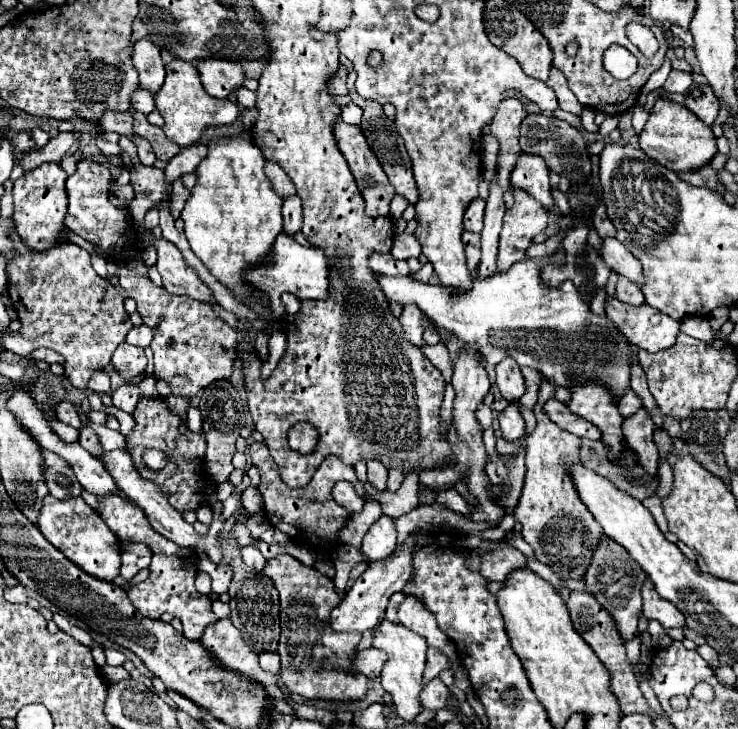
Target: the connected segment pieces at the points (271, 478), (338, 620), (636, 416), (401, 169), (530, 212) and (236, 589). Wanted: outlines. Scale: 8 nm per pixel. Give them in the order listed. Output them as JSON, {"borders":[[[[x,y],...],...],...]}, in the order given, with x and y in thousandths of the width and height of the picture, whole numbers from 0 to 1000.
{"borders":[[[[344,606],[337,612],[337,624],[341,628],[341,636],[352,642],[355,647],[355,664],[350,667],[355,683],[358,683],[358,705],[366,713],[369,722],[379,724],[382,730],[388,730],[396,738],[404,738],[407,746],[420,746],[423,752],[442,752],[442,749],[453,749],[458,746],[455,733],[458,727],[469,719],[472,713],[472,702],[469,697],[463,697],[461,691],[453,689],[450,683],[450,667],[458,658],[472,658],[480,664],[482,675],[488,675],[488,680],[493,678],[493,664],[482,656],[482,645],[466,634],[461,634],[461,628],[447,626],[442,628],[434,642],[428,645],[428,650],[423,653],[423,658],[417,661],[417,667],[412,669],[393,669],[379,658],[377,650],[377,639],[366,626],[366,617],[358,606]]],[[[556,735],[547,743],[547,752],[542,757],[537,757],[531,765],[501,771],[499,782],[488,793],[482,793],[482,798],[477,801],[477,807],[472,809],[466,823],[458,829],[458,834],[450,837],[450,842],[447,842],[450,864],[455,864],[455,867],[507,864],[507,859],[515,853],[515,848],[520,848],[526,820],[534,812],[542,812],[550,804],[550,798],[556,796],[556,787],[558,787],[558,749],[561,749],[561,738]]],[[[867,560],[843,579],[846,604],[859,620],[864,620],[867,636],[875,642],[878,650],[889,650],[892,645],[892,615],[883,606],[886,587],[889,582],[875,560]]],[[[477,96],[477,99],[472,102],[472,126],[474,126],[477,140],[480,140],[480,143],[485,143],[485,145],[493,151],[488,176],[491,176],[491,181],[493,181],[493,187],[496,187],[496,192],[499,192],[499,198],[501,198],[504,209],[512,214],[512,222],[515,222],[515,228],[520,230],[520,236],[523,236],[523,241],[526,241],[528,252],[534,255],[537,266],[547,269],[556,280],[564,280],[564,274],[566,274],[566,261],[564,261],[564,250],[561,250],[561,241],[558,241],[556,217],[553,217],[553,209],[550,209],[547,192],[542,189],[542,184],[539,184],[537,173],[534,173],[534,165],[528,165],[528,162],[520,156],[518,143],[507,140],[507,137],[488,134],[488,129],[482,129],[480,112],[482,112],[482,99]]],[[[699,261],[696,283],[686,288],[683,313],[678,318],[675,340],[675,370],[686,373],[696,359],[713,354],[713,343],[721,335],[721,326],[740,313],[743,288],[732,283],[718,266]]],[[[320,776],[317,793],[312,801],[312,850],[328,867],[331,881],[341,889],[341,894],[374,894],[379,878],[379,826],[377,809],[371,807],[369,796],[360,787],[347,787],[347,782],[336,782],[333,776]]]]}

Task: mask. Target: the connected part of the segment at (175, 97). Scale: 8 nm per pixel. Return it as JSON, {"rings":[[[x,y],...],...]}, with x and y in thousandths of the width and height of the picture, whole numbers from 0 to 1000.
{"rings":[[[233,82],[225,91],[222,118],[217,121],[217,126],[209,129],[209,137],[211,137],[211,151],[222,162],[220,178],[225,189],[241,200],[266,198],[285,176],[317,170],[317,165],[325,159],[325,148],[317,140],[312,140],[309,134],[298,137],[285,132],[271,112],[268,93],[260,85],[247,85],[247,82]]]}

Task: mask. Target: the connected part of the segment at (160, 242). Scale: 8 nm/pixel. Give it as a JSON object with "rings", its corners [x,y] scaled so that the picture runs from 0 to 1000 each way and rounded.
{"rings":[[[206,326],[206,337],[214,346],[214,373],[220,379],[222,392],[228,392],[236,403],[252,403],[257,409],[287,414],[287,401],[268,384],[266,373],[249,362],[244,343],[228,332],[225,326]]]}

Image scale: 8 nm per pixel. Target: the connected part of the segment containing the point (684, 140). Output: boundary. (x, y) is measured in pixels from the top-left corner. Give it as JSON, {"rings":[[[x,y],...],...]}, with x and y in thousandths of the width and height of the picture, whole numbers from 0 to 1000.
{"rings":[[[897,132],[889,137],[886,148],[881,151],[881,162],[864,192],[867,192],[867,203],[881,217],[886,217],[911,236],[946,233],[949,228],[959,225],[970,211],[970,189],[965,184],[965,176],[949,167],[949,162],[943,162],[943,156],[938,156],[927,143],[911,140]]]}

